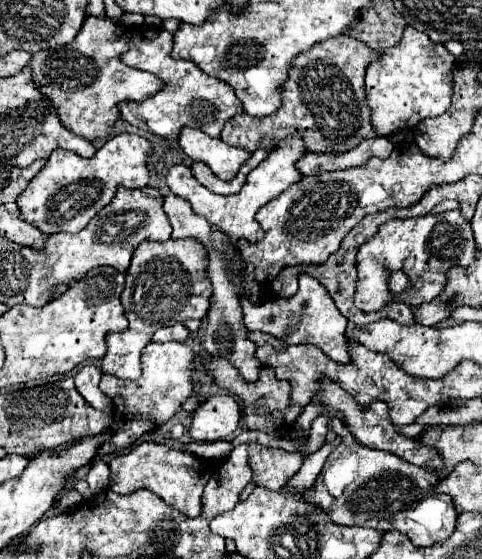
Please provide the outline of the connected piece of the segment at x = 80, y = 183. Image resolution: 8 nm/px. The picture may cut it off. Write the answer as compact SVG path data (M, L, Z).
M118 133L114 137L108 137L90 159L76 157L74 153L64 149L56 149L46 161L42 173L38 173L34 181L30 181L26 191L16 199L22 211L22 219L36 225L48 235L60 231L82 231L86 223L112 201L120 185L128 189L148 185L150 171L146 159L152 155L152 151L152 143L136 133Z

